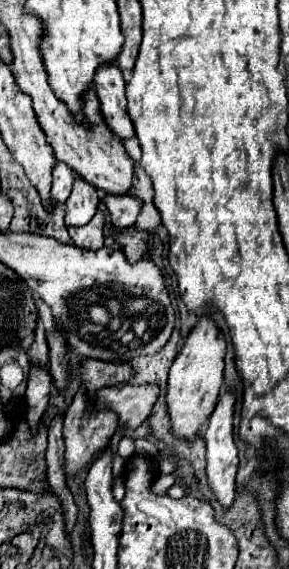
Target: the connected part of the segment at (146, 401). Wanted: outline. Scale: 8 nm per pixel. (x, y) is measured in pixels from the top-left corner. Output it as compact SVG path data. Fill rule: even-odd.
M122 384L112 388L102 388L98 392L98 406L100 408L108 406L110 410L114 410L124 430L136 430L150 418L156 398L158 390L152 384L140 384L140 386Z

